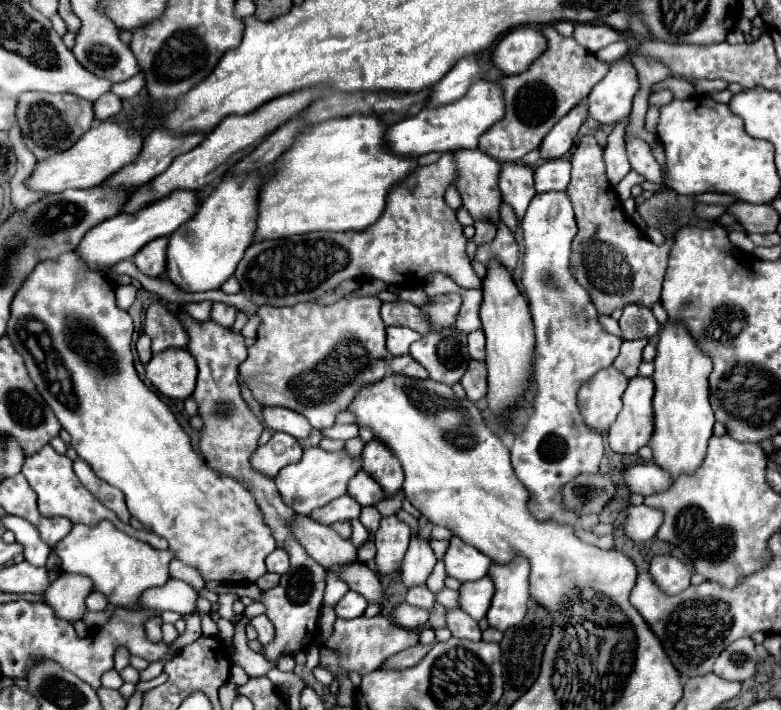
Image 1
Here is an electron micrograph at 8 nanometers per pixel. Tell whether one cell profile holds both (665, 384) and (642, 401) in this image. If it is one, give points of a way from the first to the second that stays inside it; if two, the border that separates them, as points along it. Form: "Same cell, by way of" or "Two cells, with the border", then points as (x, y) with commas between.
Two cells, with the border (647, 445), (648, 441), (651, 439), (652, 433), (654, 432), (654, 412), (652, 409), (652, 401), (655, 393), (655, 385), (651, 377)

